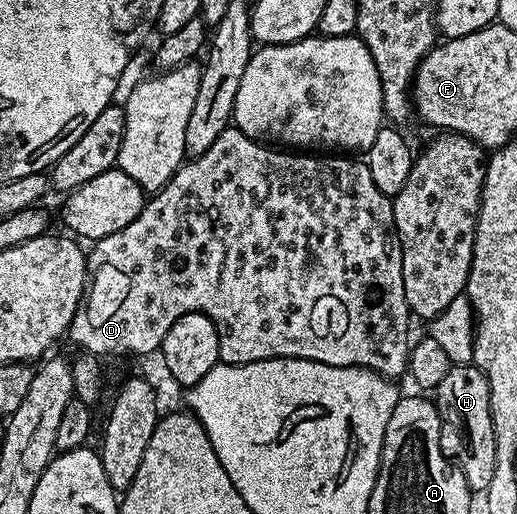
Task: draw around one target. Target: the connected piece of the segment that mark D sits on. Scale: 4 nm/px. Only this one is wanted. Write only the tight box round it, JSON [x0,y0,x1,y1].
[67,126,411,381]

